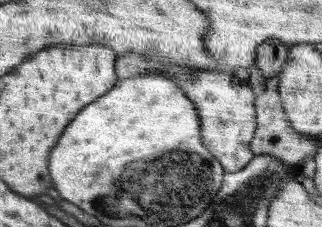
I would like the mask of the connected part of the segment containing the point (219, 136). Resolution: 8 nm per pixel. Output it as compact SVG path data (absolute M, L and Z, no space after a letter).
M133 52L119 56L115 62L115 72L119 81L153 72L153 70L163 72L163 75L170 78L189 96L198 110L201 121L201 142L221 163L225 173L239 172L247 166L254 158L250 145L256 130L256 106L254 105L256 98L247 82L222 68L203 70L195 69L194 66L193 68L177 66L177 64L173 64L171 68L169 64L163 64L157 58L145 58Z

